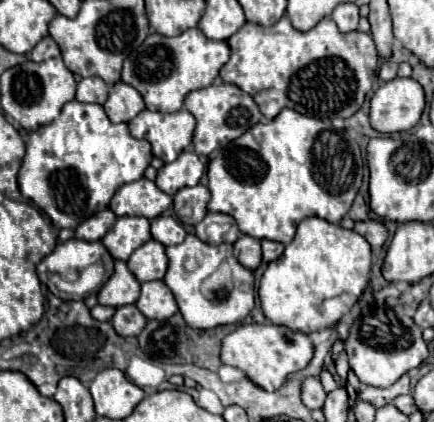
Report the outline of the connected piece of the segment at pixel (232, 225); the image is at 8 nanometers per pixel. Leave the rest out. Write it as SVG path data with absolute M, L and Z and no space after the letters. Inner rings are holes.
M207 212L207 216L195 226L195 230L203 242L229 242L229 244L233 244L241 236L237 222L229 214L215 214L215 212ZM211 224L219 226L217 234L207 232L207 228Z

